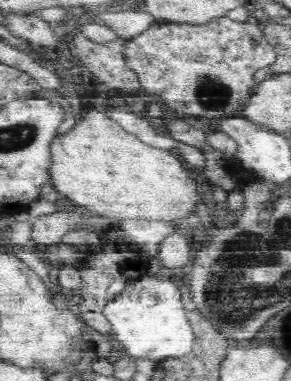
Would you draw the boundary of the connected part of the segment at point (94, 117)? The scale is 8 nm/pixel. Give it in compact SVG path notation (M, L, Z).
M90 110L82 118L82 123L80 125L75 125L71 130L66 132L64 135L58 135L56 139L56 145L52 145L52 155L54 157L54 164L51 167L51 181L53 182L53 187L60 192L63 197L67 197L75 201L78 207L84 207L85 210L89 210L93 213L104 215L109 218L121 219L154 219L154 221L167 221L176 223L183 218L190 216L196 216L196 211L198 211L198 205L204 201L204 191L200 191L200 183L192 177L192 173L188 171L186 163L182 163L178 157L174 157L171 151L164 151L164 149L156 149L152 145L140 141L137 135L128 133L120 123L116 123L114 119L110 119L106 113L102 111Z

